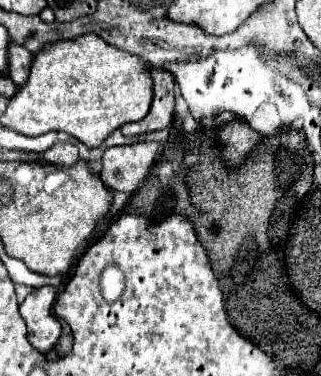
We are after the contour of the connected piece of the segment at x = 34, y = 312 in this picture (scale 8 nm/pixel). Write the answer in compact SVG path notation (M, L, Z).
M42 286L20 304L20 314L28 326L28 342L42 354L54 350L62 332L62 326L54 314L54 300L56 288Z

